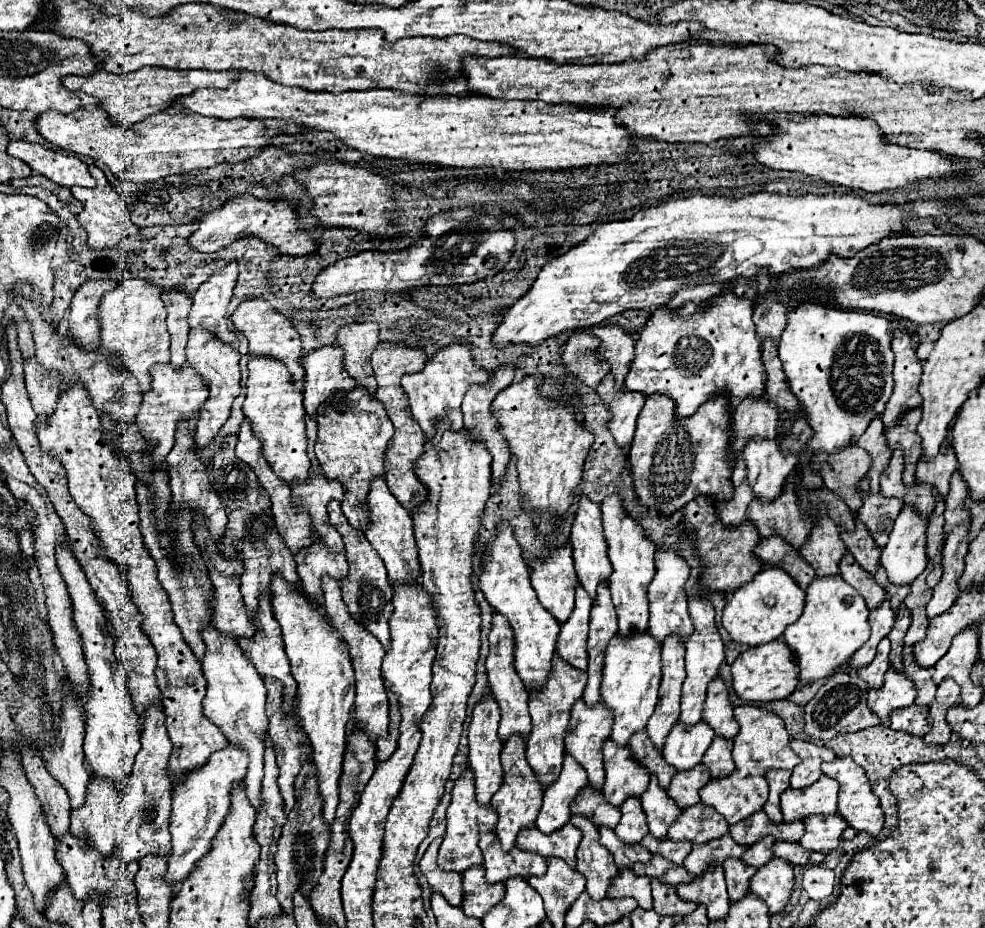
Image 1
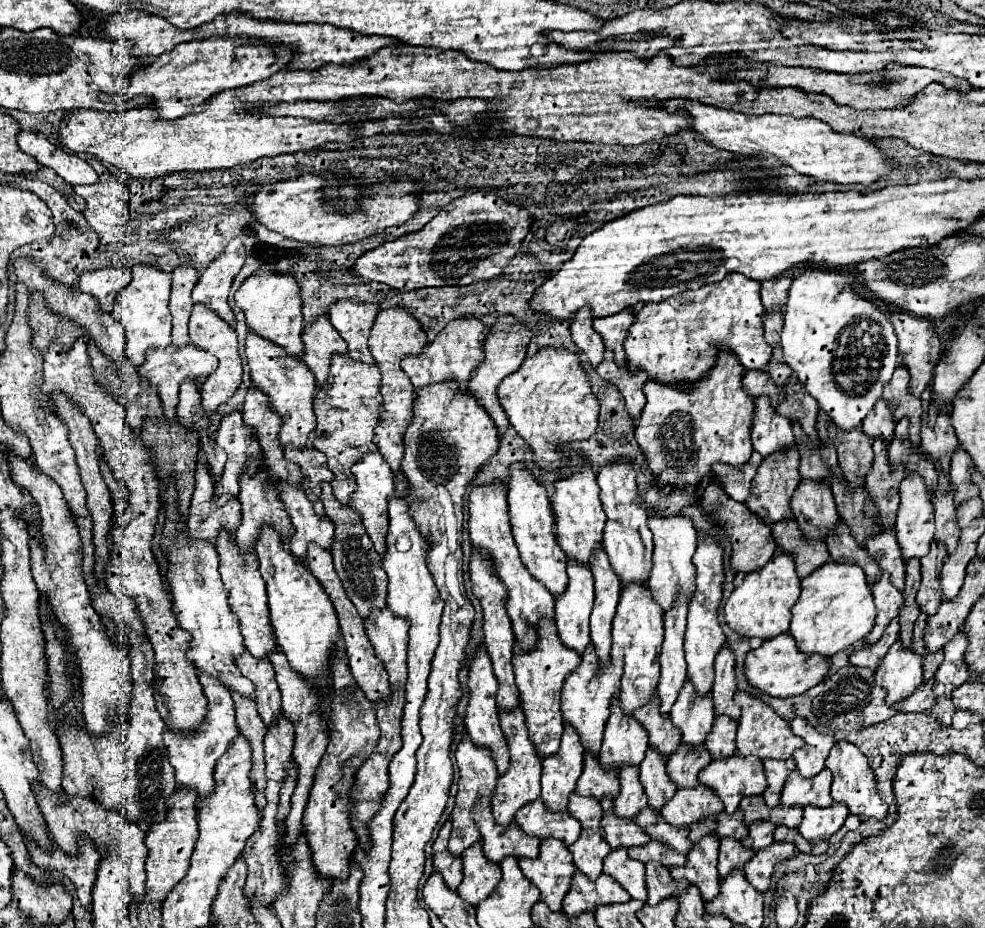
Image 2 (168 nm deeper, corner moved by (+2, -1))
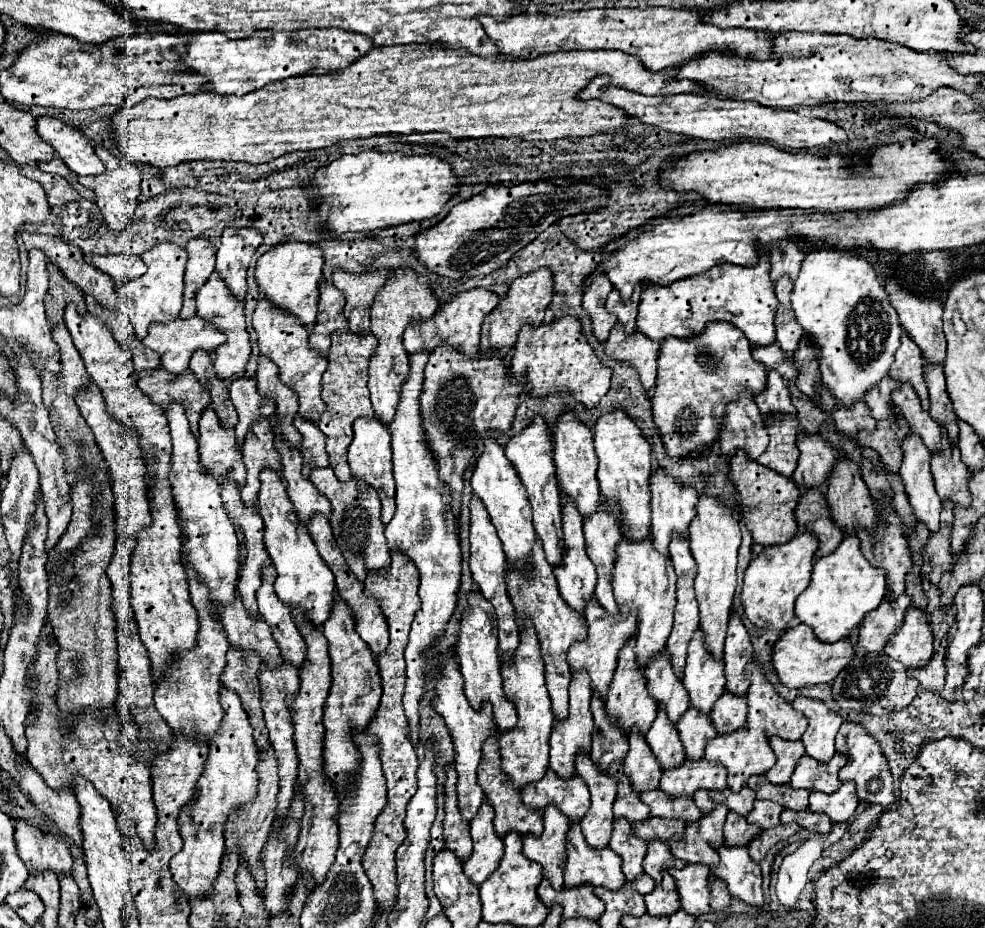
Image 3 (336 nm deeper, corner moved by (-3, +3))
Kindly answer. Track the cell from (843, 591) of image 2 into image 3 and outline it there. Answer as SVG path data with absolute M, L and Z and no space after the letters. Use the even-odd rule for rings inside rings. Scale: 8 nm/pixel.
M847 534L831 556L823 556L813 566L813 578L807 590L797 598L795 616L813 628L815 636L823 642L837 642L847 638L863 618L875 610L887 592L885 572L871 566L861 554L857 534Z

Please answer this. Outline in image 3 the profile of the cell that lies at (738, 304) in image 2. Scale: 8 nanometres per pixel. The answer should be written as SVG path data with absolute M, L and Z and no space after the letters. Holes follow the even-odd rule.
M759 250L759 264L751 268L735 264L717 264L715 268L683 278L669 286L647 286L641 292L637 330L655 342L663 342L667 336L693 338L703 332L711 320L727 320L735 324L751 344L771 344L775 340L775 308L779 306L775 296L775 284L769 278L771 264L767 250Z

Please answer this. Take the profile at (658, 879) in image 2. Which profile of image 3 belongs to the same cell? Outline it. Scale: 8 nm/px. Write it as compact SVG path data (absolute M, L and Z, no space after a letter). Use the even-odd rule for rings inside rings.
M649 840L647 844L649 844L649 848L647 848L647 854L645 854L645 860L643 860L643 868L655 880L655 884L661 882L663 870L669 870L673 866L675 868L683 868L685 866L683 860L671 856L669 846L663 844L663 840Z

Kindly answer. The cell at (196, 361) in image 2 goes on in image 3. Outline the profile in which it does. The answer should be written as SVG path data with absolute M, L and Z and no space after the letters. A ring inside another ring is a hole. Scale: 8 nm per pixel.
M193 316L193 320L181 320L175 318L175 322L171 324L153 324L149 328L147 338L143 340L143 344L155 352L159 352L161 356L161 366L171 372L171 374L181 374L183 370L189 368L189 358L197 348L203 348L207 352L213 352L219 344L225 342L223 332L219 332L219 328L213 328L213 324L207 324L207 320L203 320L201 316Z

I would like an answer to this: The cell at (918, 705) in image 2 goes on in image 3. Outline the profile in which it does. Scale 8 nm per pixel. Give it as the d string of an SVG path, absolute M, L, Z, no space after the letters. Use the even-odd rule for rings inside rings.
M937 652L931 656L931 660L923 668L913 668L909 672L911 672L911 676L915 676L919 680L919 688L927 688L927 690L935 690L935 692L939 692L943 688L945 664L943 664L943 656Z

